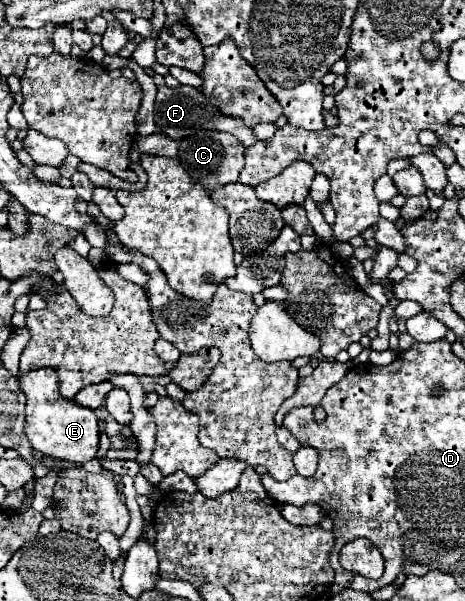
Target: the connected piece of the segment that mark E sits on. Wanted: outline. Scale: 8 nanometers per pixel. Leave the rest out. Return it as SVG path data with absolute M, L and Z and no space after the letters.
M51 368L33 370L19 376L21 390L27 396L27 422L25 434L35 450L45 456L73 462L77 466L95 458L99 448L99 422L93 410L75 404L73 400L65 400L59 394L57 372Z

